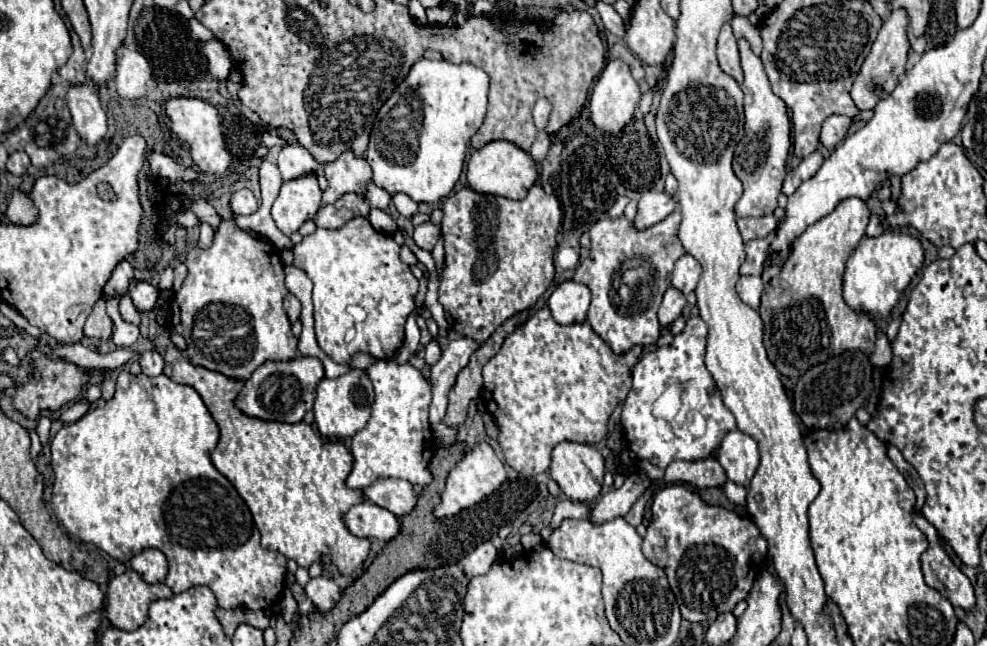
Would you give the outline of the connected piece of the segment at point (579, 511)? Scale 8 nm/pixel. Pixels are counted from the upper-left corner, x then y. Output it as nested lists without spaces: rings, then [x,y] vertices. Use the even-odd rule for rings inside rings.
[[[561,501],[557,503],[557,509],[555,509],[555,515],[551,519],[551,527],[557,527],[565,517],[571,517],[571,515],[583,515],[583,513],[589,513],[595,509],[595,503],[581,503],[581,501]]]

